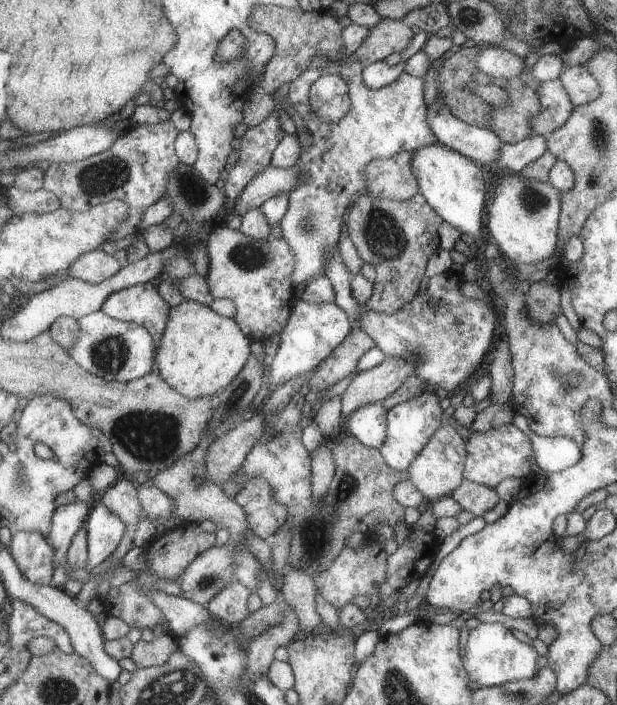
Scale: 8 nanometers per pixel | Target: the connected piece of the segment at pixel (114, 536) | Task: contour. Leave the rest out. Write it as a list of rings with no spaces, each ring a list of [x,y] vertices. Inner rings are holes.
[[[95,502],[94,511],[86,522],[88,562],[84,570],[91,571],[116,550],[128,528],[113,511]]]

